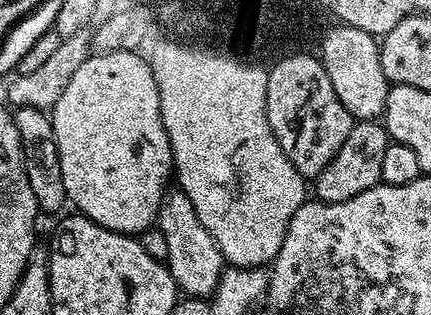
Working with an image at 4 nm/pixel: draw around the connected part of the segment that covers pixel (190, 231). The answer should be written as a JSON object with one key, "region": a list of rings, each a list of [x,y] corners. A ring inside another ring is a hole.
{"region":[[[171,190],[163,197],[157,227],[161,230],[161,234],[165,234],[165,243],[169,246],[165,263],[171,271],[176,289],[187,298],[210,297],[221,278],[225,261],[209,230],[201,226],[201,218],[197,218],[197,210],[193,210],[193,202],[189,202],[185,193]]]}

